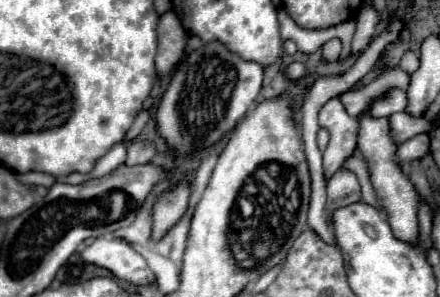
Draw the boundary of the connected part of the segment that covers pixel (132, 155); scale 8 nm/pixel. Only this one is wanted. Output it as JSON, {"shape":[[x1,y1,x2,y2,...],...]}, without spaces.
{"shape":[[133,141,133,143,127,147,127,161,125,161,125,165,133,167,133,165,149,163,153,155,155,155,153,143,149,143,149,141]]}

